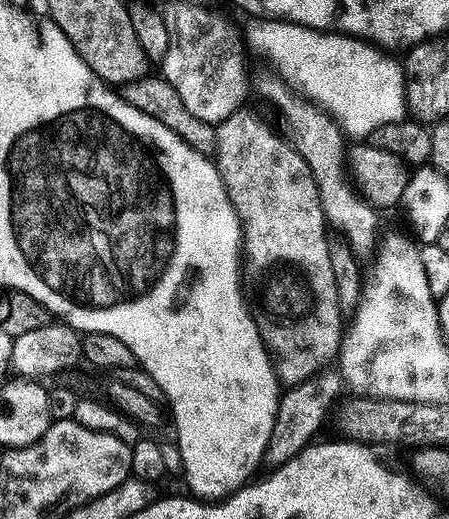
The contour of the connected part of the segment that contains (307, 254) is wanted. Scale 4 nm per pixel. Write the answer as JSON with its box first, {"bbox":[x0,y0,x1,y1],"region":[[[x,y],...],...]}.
{"bbox":[215,110,345,386],"region":[[[240,110],[229,114],[229,118],[225,118],[217,125],[215,130],[217,134],[217,142],[215,143],[217,167],[225,190],[231,199],[231,205],[239,216],[239,223],[243,225],[243,250],[246,260],[245,284],[249,289],[249,304],[254,311],[255,321],[259,327],[259,337],[267,345],[267,351],[273,357],[275,373],[278,374],[280,381],[284,385],[290,386],[305,382],[310,376],[314,376],[316,372],[324,369],[329,360],[334,361],[338,357],[339,345],[342,344],[345,333],[345,320],[338,309],[337,283],[334,282],[333,262],[331,261],[332,249],[327,248],[329,232],[327,228],[319,232],[319,213],[323,211],[323,207],[321,207],[321,198],[317,194],[317,186],[313,182],[313,174],[309,170],[305,158],[301,158],[301,154],[297,154],[297,150],[287,143],[272,125],[271,129],[257,113],[247,111]]]}

